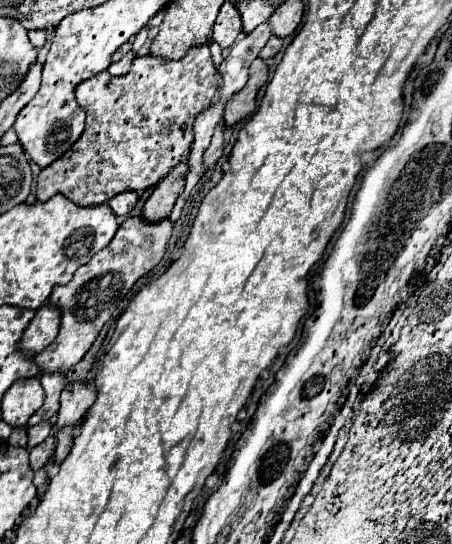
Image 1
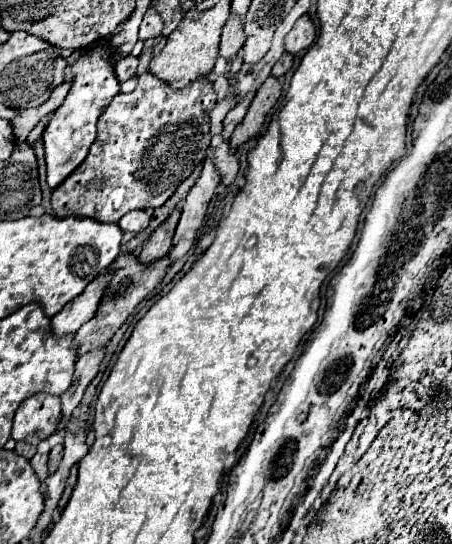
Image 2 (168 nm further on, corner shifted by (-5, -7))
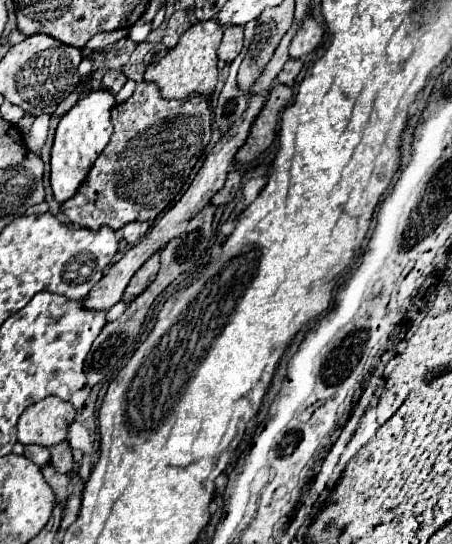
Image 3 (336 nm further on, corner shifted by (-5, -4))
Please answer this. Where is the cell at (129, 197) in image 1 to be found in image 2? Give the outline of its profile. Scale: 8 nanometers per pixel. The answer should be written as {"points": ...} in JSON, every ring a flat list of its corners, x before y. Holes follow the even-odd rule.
{"points":[[131,210,131,212,127,212,127,216,121,216,121,220,117,224,121,230,129,230,129,232,137,234,147,228,149,220,151,220,149,210]]}

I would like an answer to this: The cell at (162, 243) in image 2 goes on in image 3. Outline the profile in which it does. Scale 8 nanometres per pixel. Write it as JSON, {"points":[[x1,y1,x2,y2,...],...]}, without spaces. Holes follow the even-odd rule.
{"points":[[159,253,151,255,151,259,133,275,133,279,129,281,129,285,123,293,123,303,129,305,135,297,139,297,147,289,147,285,155,279,157,271,159,271]]}

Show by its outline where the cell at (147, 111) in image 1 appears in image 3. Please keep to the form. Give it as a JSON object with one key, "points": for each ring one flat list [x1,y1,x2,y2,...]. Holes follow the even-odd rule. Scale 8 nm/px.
{"points":[[137,83,131,99,115,105,113,137,89,171,79,193,61,205,73,225,87,229,121,229,133,221,155,221,183,191,195,163,211,139,211,109,197,93,183,101,159,97,151,83]]}

